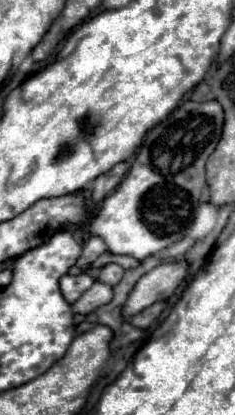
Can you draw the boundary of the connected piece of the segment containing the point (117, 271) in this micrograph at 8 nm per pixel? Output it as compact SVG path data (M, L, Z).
M109 263L109 265L105 265L105 267L101 269L101 273L99 273L99 281L107 283L107 285L117 285L117 283L121 281L123 273L125 273L125 269L123 269L121 265L117 265L117 263Z

